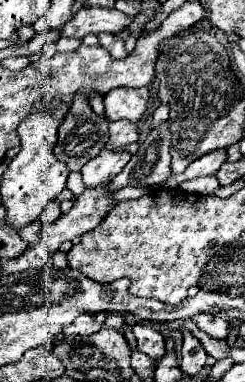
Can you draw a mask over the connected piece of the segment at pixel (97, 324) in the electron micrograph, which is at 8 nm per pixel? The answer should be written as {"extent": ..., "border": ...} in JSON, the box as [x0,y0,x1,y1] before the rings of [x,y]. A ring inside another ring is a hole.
{"extent":[63,313,107,337],"border":[[[83,313],[67,329],[63,329],[63,333],[71,337],[77,337],[77,335],[87,337],[91,333],[101,331],[105,325],[105,319],[107,319],[107,313]]]}

